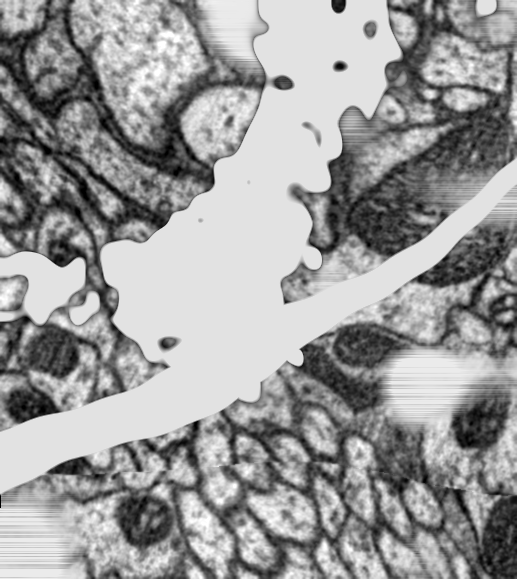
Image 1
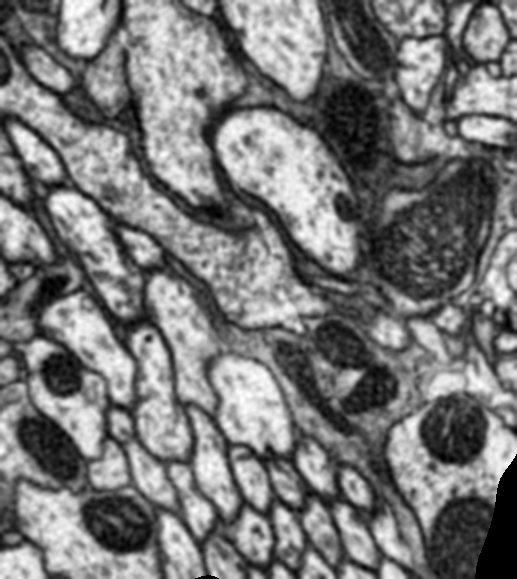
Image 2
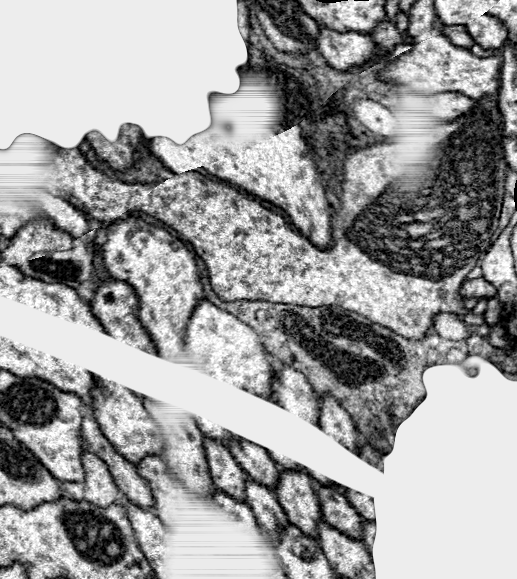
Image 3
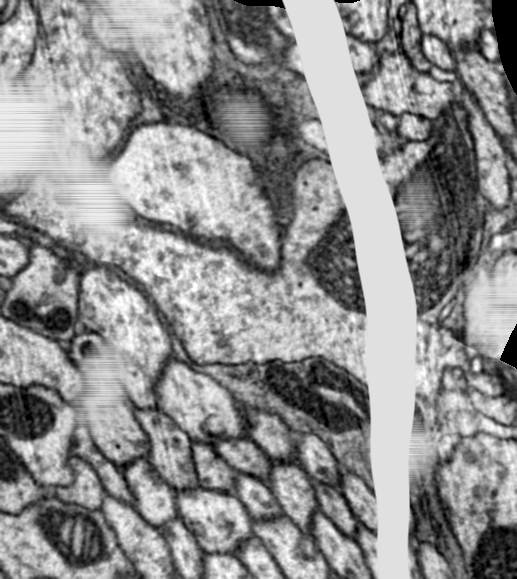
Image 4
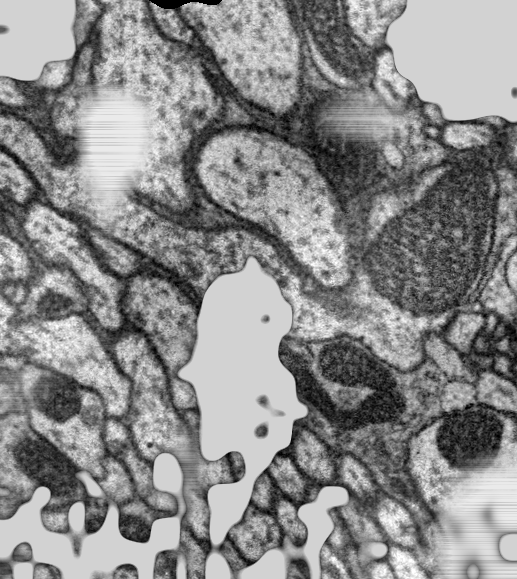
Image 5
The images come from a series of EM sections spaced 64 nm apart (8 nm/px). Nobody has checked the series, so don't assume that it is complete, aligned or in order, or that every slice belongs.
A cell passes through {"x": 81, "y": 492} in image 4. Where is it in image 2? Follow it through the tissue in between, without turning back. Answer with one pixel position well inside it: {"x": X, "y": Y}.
{"x": 112, "y": 472}

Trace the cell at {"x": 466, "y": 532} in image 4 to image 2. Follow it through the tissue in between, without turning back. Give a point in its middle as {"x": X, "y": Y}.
{"x": 464, "y": 472}

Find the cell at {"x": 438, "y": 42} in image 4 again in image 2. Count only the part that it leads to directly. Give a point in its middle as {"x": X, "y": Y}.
{"x": 516, "y": 59}

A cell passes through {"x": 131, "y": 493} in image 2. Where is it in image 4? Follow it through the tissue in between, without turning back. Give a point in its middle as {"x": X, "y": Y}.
{"x": 59, "y": 541}

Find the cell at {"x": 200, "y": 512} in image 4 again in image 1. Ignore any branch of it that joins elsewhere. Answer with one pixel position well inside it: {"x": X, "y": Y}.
{"x": 287, "y": 511}

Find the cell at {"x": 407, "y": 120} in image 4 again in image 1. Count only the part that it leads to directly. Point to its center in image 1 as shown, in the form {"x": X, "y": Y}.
{"x": 464, "y": 100}

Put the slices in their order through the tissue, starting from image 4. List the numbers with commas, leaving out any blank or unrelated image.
4, 3, 1, 5, 2

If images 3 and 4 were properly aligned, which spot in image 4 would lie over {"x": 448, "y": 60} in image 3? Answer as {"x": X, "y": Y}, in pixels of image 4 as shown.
{"x": 415, "y": 82}

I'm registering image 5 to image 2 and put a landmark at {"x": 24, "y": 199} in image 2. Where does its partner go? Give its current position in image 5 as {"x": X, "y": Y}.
{"x": 6, "y": 228}

